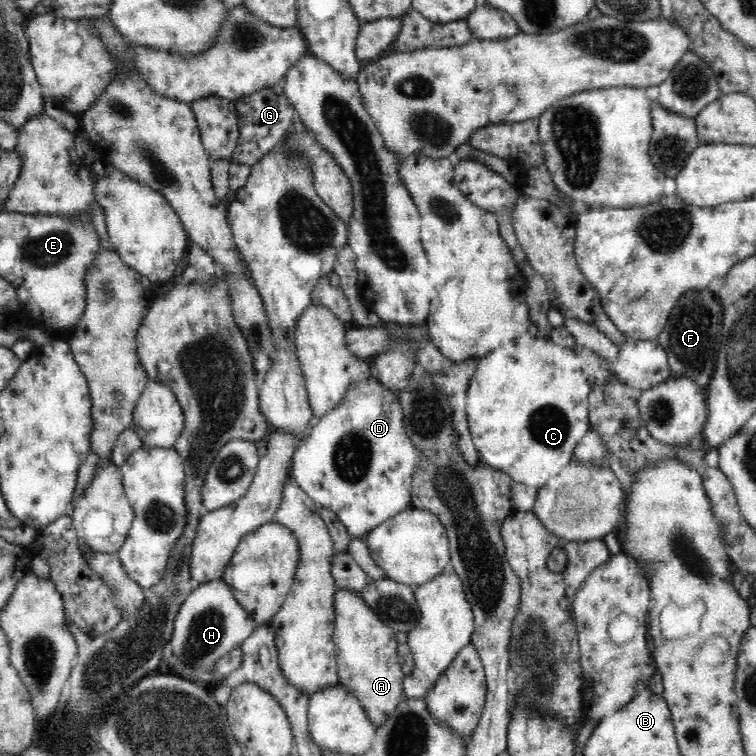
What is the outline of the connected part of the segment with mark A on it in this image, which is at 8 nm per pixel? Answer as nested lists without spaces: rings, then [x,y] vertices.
[[[337,588],[334,595],[335,608],[335,629],[333,632],[333,643],[336,645],[337,654],[337,673],[339,682],[348,691],[354,693],[354,696],[360,703],[370,722],[379,727],[390,716],[390,713],[398,706],[398,703],[404,698],[403,680],[404,675],[398,662],[397,645],[395,631],[384,624],[378,615],[366,604],[359,592],[344,588]]]

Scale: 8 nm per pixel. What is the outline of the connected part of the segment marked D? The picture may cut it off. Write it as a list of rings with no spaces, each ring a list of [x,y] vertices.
[[[374,372],[351,387],[337,408],[320,417],[310,436],[302,440],[295,451],[290,468],[291,481],[298,483],[321,508],[334,512],[347,526],[352,538],[364,537],[382,522],[410,507],[412,477],[423,456],[405,433],[403,421],[400,392],[394,393],[382,386]]]

